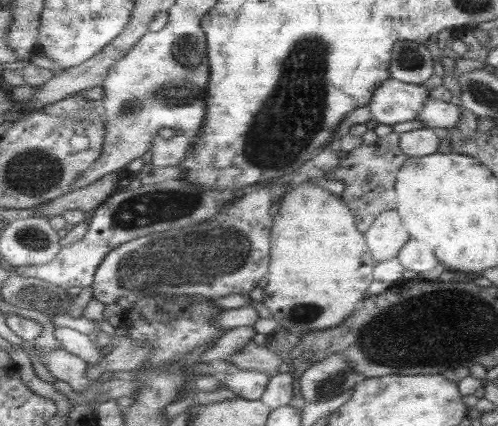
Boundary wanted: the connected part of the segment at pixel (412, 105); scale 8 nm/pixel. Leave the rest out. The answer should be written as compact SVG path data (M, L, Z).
M388 79L373 91L369 103L369 113L377 125L392 127L395 124L411 122L423 109L428 90L422 85L406 84Z

